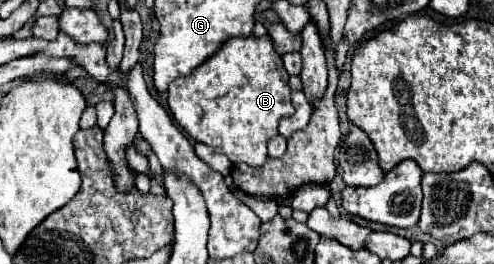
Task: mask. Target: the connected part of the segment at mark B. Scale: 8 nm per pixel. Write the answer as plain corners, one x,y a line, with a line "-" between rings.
248,36
248,38
232,38
232,40
228,40
210,60
206,60
204,64
200,64
190,76
176,78
176,82
172,82
172,86
168,88
168,108
170,108
172,116
174,116
174,120
176,120
176,122
188,132
188,136
194,138
196,142
208,144
214,152
228,156
228,160
230,160
232,164
244,162
244,164
248,164
248,166
252,166
252,168
260,168
260,166
264,166
264,162
266,162
266,158
268,158
268,148
266,148
266,146
268,146
268,140
272,140
272,138
278,134
278,124
280,124
280,120
294,114
294,106
292,106
290,96
292,96
292,90
290,90
290,86
288,86
288,72
284,70
282,58
280,58
280,54
274,50
272,40
270,40
268,36
262,36
262,38

